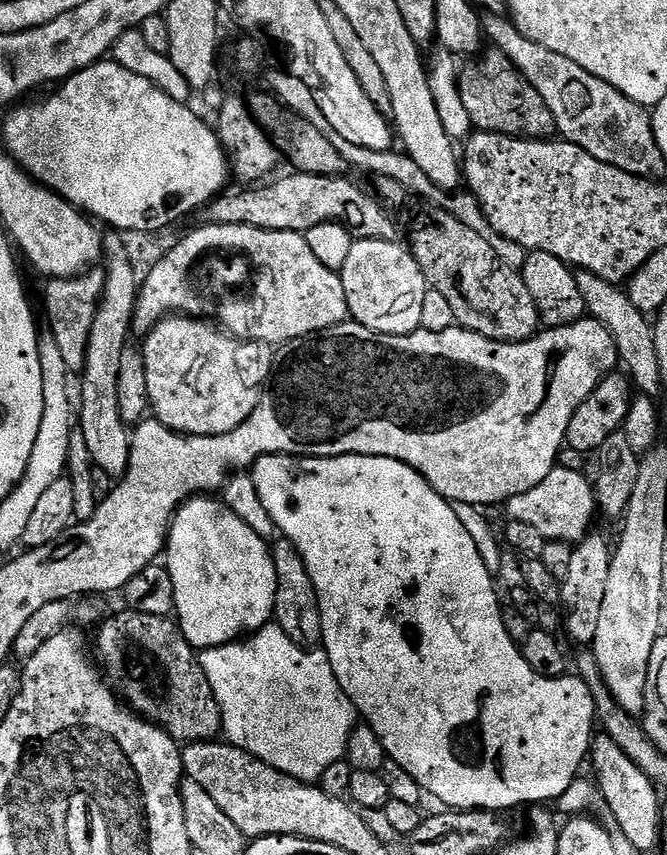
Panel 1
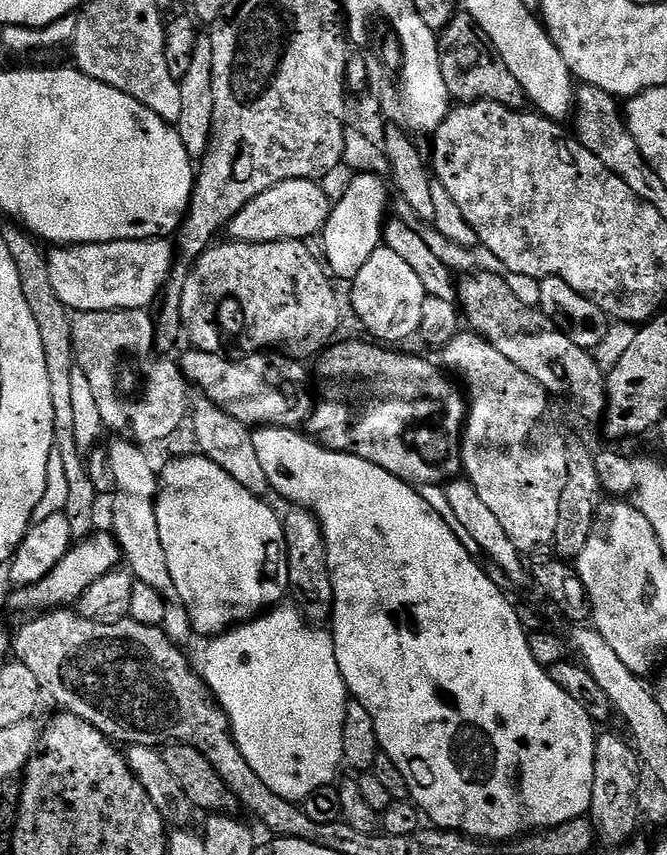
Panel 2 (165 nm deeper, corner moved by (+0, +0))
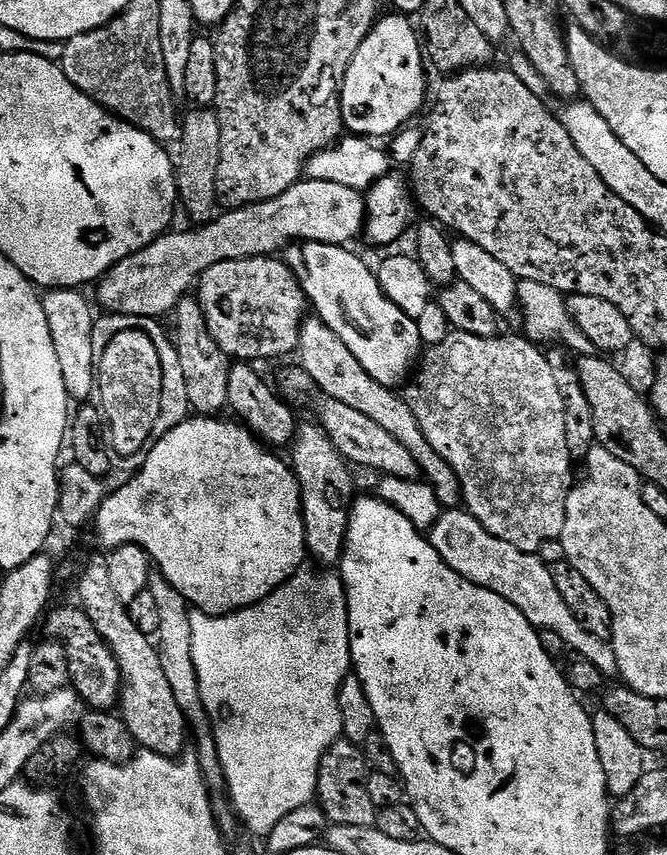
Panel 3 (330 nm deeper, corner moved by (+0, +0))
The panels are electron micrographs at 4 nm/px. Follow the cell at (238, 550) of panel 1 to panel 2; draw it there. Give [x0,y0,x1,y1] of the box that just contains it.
[156,454,288,638]

